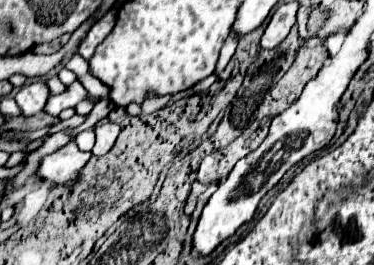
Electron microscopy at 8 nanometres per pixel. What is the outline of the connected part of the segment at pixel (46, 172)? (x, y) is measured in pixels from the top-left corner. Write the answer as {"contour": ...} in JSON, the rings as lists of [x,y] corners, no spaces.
{"contour":[[[69,142],[57,152],[43,156],[35,176],[43,182],[53,182],[55,186],[73,186],[79,180],[79,172],[87,160],[89,154],[81,152],[75,142]]]}

